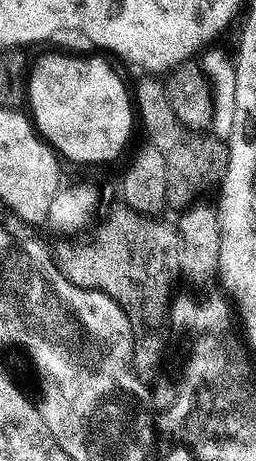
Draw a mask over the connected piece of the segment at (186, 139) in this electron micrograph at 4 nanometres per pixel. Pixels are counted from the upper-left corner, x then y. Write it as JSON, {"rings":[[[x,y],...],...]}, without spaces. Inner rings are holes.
{"rings":[[[141,74],[137,85],[132,85],[131,96],[135,101],[135,112],[139,117],[139,124],[145,127],[145,132],[151,144],[158,148],[166,159],[168,207],[183,210],[197,197],[203,188],[211,184],[216,185],[227,170],[229,149],[224,139],[209,132],[193,132],[171,110],[171,102],[167,91],[167,84],[160,75]]]}

